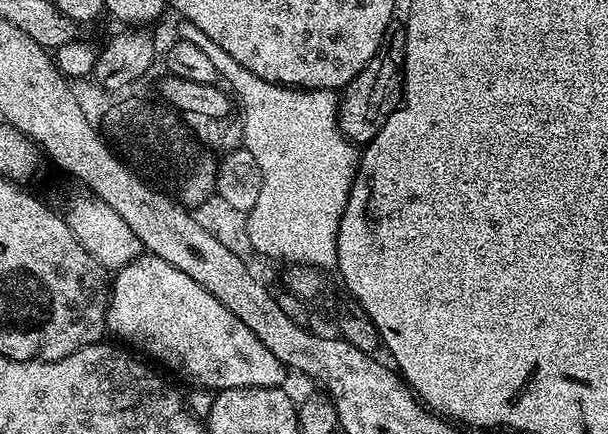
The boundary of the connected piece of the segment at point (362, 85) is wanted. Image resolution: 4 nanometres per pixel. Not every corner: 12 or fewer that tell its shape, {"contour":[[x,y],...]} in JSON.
{"contour":[[391,23],[339,97],[345,136],[364,147],[401,104],[407,35]]}

